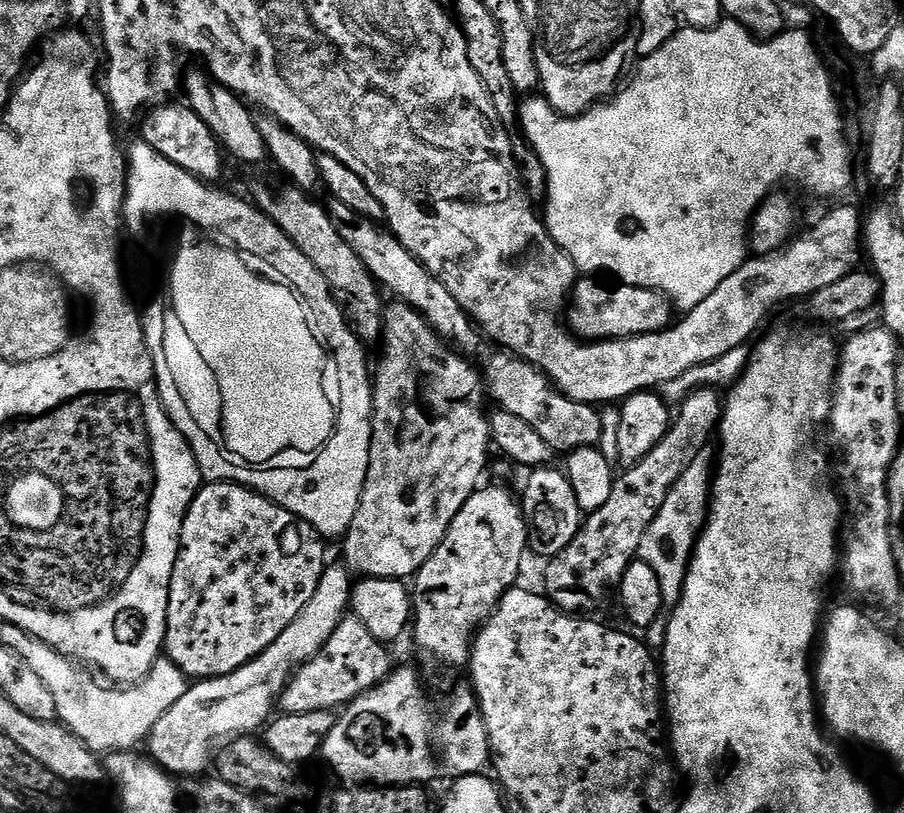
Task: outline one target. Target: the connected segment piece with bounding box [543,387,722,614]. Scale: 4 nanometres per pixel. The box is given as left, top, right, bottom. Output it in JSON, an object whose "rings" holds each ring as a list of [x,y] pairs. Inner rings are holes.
{"rings":[[[705,387],[697,389],[686,397],[679,405],[680,413],[677,416],[675,413],[662,442],[658,442],[658,446],[654,446],[654,450],[650,450],[650,454],[646,454],[646,458],[625,467],[624,473],[621,471],[617,475],[614,490],[610,490],[610,499],[606,501],[606,506],[602,506],[602,510],[597,512],[587,513],[574,542],[570,542],[570,546],[566,546],[566,550],[562,550],[547,561],[548,569],[544,572],[545,589],[543,588],[543,591],[561,612],[596,614],[596,611],[611,596],[613,599],[614,593],[622,582],[622,574],[626,574],[626,566],[630,566],[632,561],[639,557],[642,538],[646,534],[650,522],[654,522],[658,510],[662,510],[662,506],[666,502],[666,494],[670,494],[674,482],[678,482],[678,478],[682,478],[682,474],[686,474],[686,466],[690,466],[690,462],[694,462],[694,458],[699,452],[705,451],[707,444],[704,443],[707,442],[708,435],[711,432],[713,435],[717,431],[722,415],[722,396],[719,394],[721,393],[715,387]]]}

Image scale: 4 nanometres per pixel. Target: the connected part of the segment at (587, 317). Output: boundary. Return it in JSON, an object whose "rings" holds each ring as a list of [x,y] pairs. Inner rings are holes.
{"rings":[[[580,278],[572,290],[566,308],[566,324],[585,342],[598,340],[627,340],[648,338],[653,332],[662,332],[674,323],[674,305],[667,296],[652,288],[639,288],[633,284],[611,282],[603,284],[600,278]]]}

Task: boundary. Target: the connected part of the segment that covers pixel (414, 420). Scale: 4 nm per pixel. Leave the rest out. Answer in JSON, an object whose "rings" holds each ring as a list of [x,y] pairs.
{"rings":[[[393,301],[384,309],[384,335],[382,337],[382,356],[374,368],[372,390],[372,441],[368,455],[368,469],[366,482],[362,490],[362,498],[358,502],[358,514],[354,514],[354,522],[350,522],[348,532],[342,538],[344,544],[344,564],[352,572],[357,572],[360,578],[375,578],[378,580],[404,580],[415,577],[416,572],[434,554],[434,550],[442,542],[446,530],[450,530],[450,522],[466,506],[466,502],[474,495],[476,489],[481,487],[484,471],[488,468],[488,448],[493,447],[490,420],[480,410],[478,403],[474,402],[474,390],[470,384],[472,374],[468,370],[456,370],[455,355],[444,356],[448,350],[445,341],[436,335],[427,320],[416,309],[403,301]]]}

